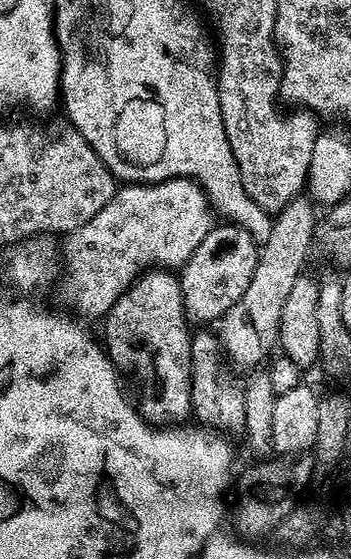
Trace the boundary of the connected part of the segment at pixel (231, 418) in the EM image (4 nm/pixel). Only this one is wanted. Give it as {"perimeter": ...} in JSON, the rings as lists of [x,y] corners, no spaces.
{"perimeter":[[[207,331],[196,332],[191,338],[191,411],[194,420],[208,430],[224,435],[242,434],[245,427],[244,386],[235,385],[234,379],[227,374],[229,365],[218,336],[214,332],[203,332]]]}

